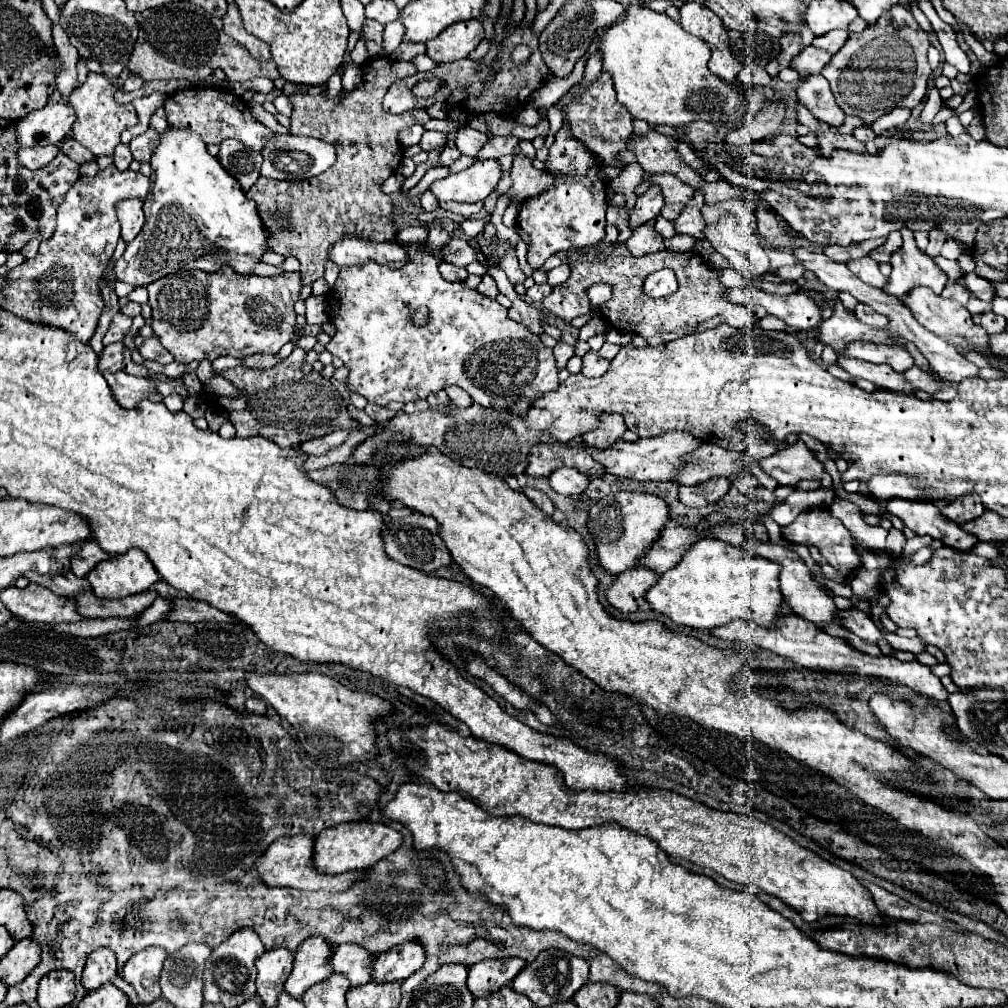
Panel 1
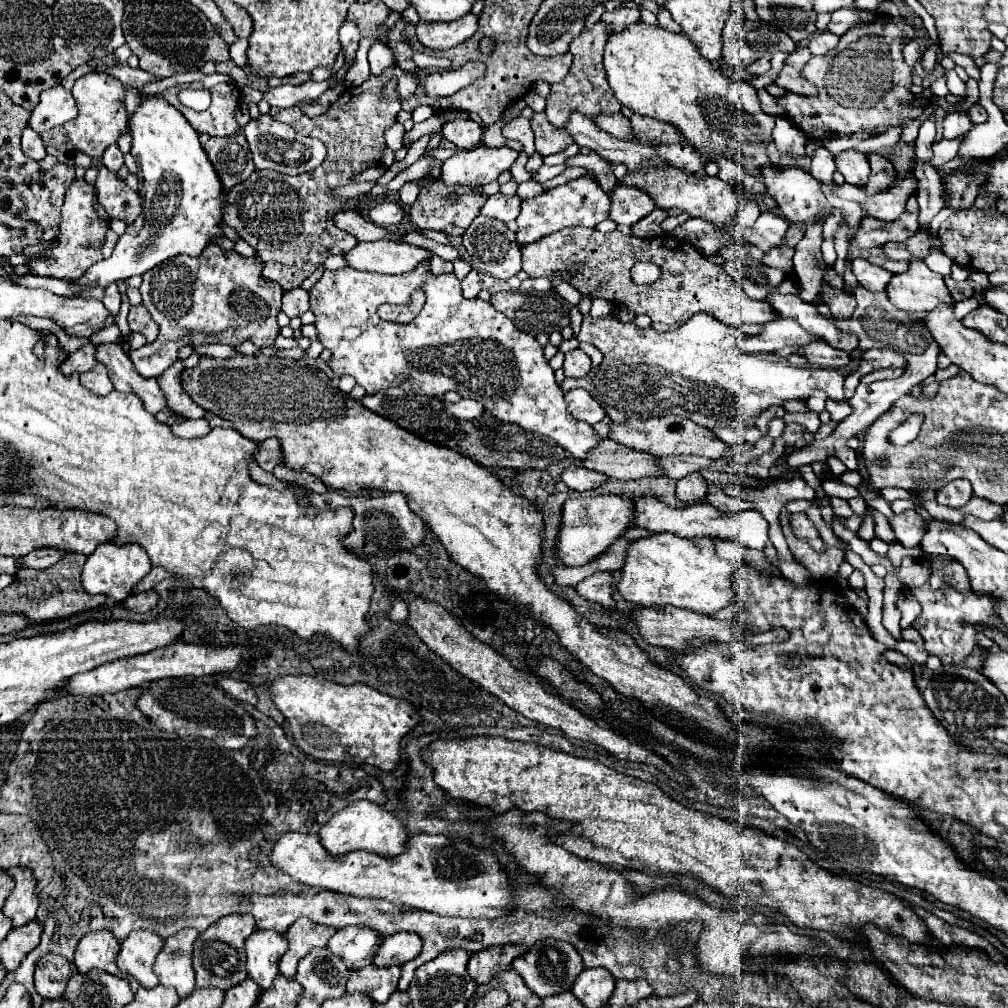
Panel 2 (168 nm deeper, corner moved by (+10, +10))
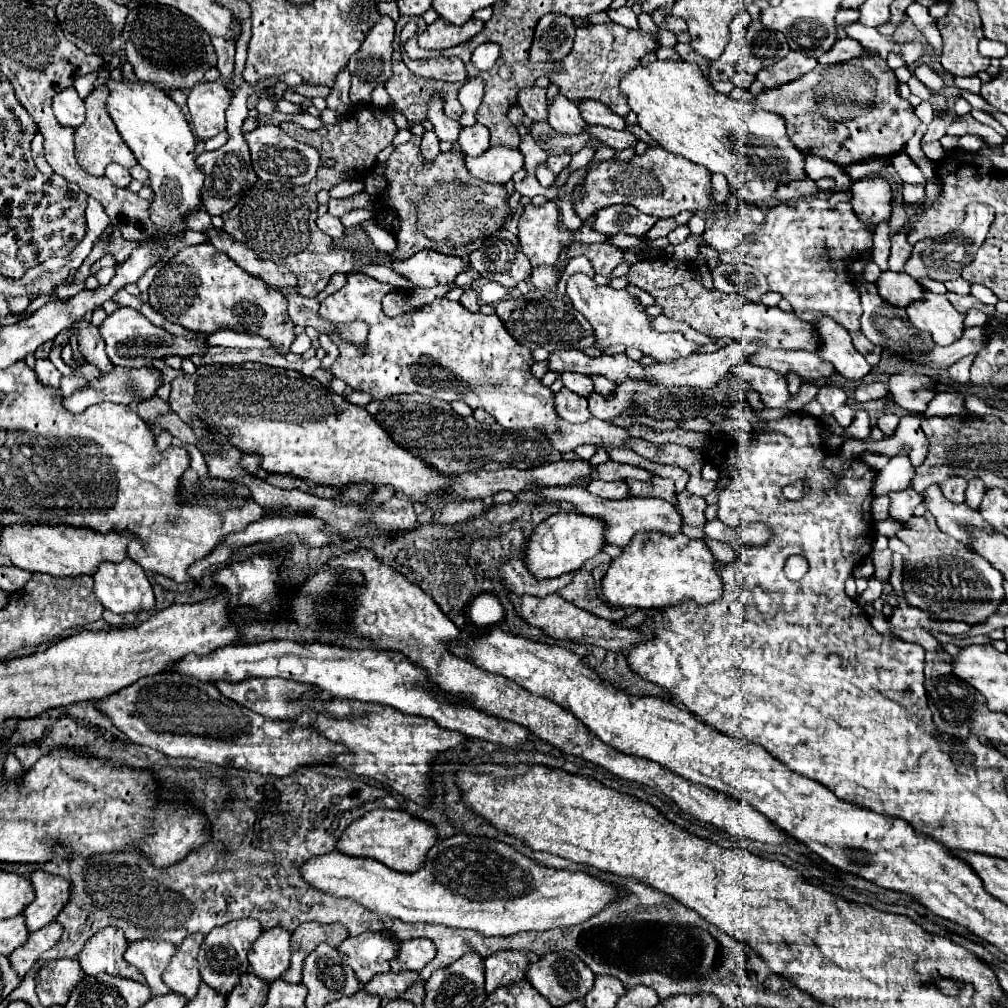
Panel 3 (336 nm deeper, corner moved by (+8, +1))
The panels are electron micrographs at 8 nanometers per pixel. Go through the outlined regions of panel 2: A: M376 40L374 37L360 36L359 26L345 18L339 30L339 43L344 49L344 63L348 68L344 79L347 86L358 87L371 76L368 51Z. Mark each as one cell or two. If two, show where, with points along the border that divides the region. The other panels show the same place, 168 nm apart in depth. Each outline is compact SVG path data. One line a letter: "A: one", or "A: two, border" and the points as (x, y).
A: two, border (361, 37), (358, 41), (355, 57), (349, 68)

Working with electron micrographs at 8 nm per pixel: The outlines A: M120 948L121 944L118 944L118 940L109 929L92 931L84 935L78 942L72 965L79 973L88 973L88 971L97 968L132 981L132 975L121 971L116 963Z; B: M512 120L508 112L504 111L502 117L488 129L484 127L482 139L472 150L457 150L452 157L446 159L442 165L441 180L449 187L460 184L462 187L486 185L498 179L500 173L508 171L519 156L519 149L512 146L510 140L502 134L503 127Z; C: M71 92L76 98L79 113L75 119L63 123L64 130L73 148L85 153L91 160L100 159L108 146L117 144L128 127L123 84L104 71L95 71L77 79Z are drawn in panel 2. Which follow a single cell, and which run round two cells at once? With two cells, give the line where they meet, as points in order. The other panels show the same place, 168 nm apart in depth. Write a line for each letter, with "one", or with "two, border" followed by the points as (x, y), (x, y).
A: one
B: two, border (511, 145), (487, 146), (480, 144), (477, 146)
C: one

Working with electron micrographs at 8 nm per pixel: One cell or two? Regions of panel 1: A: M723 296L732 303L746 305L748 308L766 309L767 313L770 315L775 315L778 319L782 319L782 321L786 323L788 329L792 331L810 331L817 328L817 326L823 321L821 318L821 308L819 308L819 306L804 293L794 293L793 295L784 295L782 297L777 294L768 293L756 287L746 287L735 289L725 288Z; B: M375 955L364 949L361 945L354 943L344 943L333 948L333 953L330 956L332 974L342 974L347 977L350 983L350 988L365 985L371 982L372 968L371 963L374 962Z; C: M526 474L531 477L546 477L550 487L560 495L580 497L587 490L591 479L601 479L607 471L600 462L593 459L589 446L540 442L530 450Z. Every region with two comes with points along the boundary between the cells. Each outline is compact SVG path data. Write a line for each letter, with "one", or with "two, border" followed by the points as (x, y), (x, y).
A: one
B: one
C: two, border (546, 477), (560, 466), (571, 466), (580, 470), (590, 479)

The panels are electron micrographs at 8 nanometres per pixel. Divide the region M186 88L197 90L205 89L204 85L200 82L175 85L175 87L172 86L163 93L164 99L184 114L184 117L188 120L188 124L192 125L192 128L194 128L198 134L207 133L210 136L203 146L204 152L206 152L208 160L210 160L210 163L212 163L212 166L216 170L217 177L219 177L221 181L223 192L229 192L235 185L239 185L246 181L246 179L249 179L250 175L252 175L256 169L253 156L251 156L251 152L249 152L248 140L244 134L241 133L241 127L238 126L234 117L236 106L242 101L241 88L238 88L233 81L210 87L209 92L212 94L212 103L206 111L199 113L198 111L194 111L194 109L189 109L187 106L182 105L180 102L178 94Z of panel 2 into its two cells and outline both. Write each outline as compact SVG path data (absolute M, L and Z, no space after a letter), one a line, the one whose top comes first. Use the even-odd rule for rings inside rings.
M235 82L220 83L210 87L212 94L212 103L206 111L194 111L187 106L182 105L179 99L179 93L183 89L205 89L202 83L189 83L175 85L167 89L163 93L165 101L174 105L178 111L184 114L188 124L192 125L198 134L207 133L209 136L232 136L241 132L241 127L238 126L235 119L236 106L241 103L241 88L238 88Z
M243 133L232 136L210 136L203 146L208 160L216 170L223 192L250 178L256 167Z

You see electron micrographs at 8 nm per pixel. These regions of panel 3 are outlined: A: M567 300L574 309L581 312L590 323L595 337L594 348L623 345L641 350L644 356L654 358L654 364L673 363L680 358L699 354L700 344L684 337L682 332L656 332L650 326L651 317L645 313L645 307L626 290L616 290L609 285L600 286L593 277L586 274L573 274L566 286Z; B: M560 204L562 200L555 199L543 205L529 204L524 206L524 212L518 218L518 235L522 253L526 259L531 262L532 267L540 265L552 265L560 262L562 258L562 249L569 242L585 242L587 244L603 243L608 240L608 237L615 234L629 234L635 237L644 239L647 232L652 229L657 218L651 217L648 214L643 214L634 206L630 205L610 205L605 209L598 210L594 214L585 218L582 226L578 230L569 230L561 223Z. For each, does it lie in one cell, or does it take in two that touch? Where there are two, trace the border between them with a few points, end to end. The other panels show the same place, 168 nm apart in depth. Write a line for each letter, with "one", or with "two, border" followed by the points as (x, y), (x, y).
A: one
B: two, border (595, 213), (592, 226), (609, 236)

